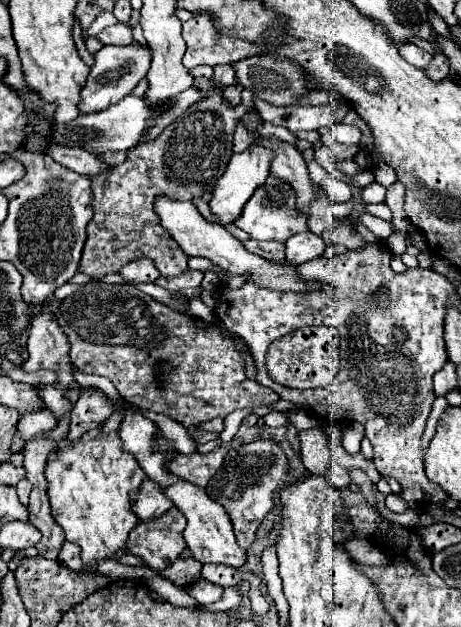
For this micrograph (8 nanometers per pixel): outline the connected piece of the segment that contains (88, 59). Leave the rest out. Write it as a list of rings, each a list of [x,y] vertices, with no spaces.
[[[78,21],[74,23],[74,41],[76,41],[76,47],[78,47],[78,53],[80,53],[82,61],[84,61],[86,65],[92,65],[94,59],[92,59],[90,51],[86,49],[86,43],[84,43],[84,37],[82,37],[82,27],[78,25]]]

